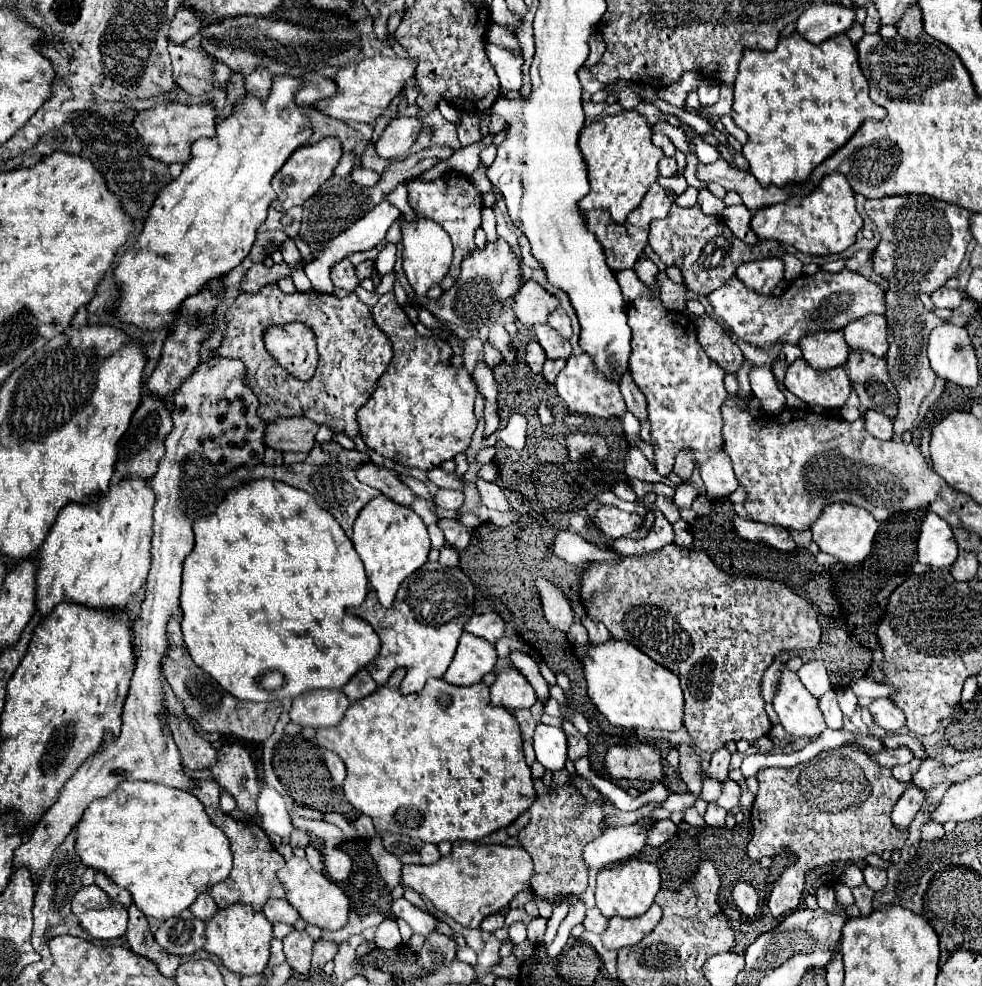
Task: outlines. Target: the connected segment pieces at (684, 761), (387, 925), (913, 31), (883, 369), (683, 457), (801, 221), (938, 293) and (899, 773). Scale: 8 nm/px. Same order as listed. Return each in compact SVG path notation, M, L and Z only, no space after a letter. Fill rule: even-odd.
M679 744L679 754L681 754L681 764L679 764L679 772L683 782L687 784L691 794L699 794L701 792L701 758L699 754L689 746L689 744Z
M385 918L379 926L377 926L377 932L375 932L375 944L377 948L397 948L401 944L401 934L399 934L399 928L397 928L397 922L391 920L391 918Z
M909 6L909 10L905 10L901 20L895 24L895 28L905 38L917 38L917 36L923 34L923 26L921 24L923 24L921 10L917 6Z
M849 350L847 372L865 410L877 410L895 418L899 396L893 382L889 382L885 358L877 358L865 350Z
M681 450L681 452L677 454L677 458L675 458L673 472L677 474L683 482L689 481L695 464L697 464L697 460L695 460L693 450Z
M839 172L825 176L813 194L805 198L789 198L783 204L761 208L751 218L751 230L759 238L791 244L799 252L811 256L845 252L849 246L855 244L855 236L861 230L861 226L863 218L855 210L855 194L847 178Z
M939 288L931 294L931 302L935 304L935 308L957 308L963 300L963 294L959 290L949 290L949 288Z
M913 758L913 762L909 762L909 764L905 764L905 766L893 766L891 772L893 772L893 776L895 776L899 782L909 784L909 782L911 782L911 776L919 770L919 766L921 766L921 760L919 760L919 758Z

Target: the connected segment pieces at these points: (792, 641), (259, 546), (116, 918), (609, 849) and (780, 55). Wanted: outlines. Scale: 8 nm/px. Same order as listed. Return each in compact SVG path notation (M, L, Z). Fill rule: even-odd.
M669 544L665 548L661 548L659 552L651 552L651 554L643 554L643 556L625 556L619 560L617 566L607 566L605 562L593 562L589 570L585 570L585 574L581 576L581 602L585 606L585 612L593 618L593 620L601 620L607 630L611 632L613 638L631 642L633 646L637 646L641 652L645 652L647 656L651 656L657 664L669 668L673 674L679 676L681 680L681 688L685 694L685 714L683 714L683 726L687 728L689 736L693 738L693 744L699 750L707 750L707 752L715 752L717 748L721 748L725 742L729 740L749 740L749 744L753 744L755 740L759 740L761 736L767 736L773 728L767 712L765 712L765 702L761 698L759 686L761 686L761 676L763 672L769 668L773 656L781 650L807 650L807 648L815 648L819 644L821 638L821 626L817 620L817 610L815 606L811 606L805 598L801 598L799 594L795 594L789 586L785 586L783 582L769 582L765 578L753 578L753 576L731 576L723 570L719 570L713 560L703 552L703 550L689 550L689 548L681 548L675 544Z
M259 478L251 480L249 484L243 484L241 488L229 490L223 498L223 502L215 508L213 514L199 518L193 522L193 532L195 532L195 548L193 552L185 558L183 564L183 584L181 584L181 610L183 610L183 622L181 622L181 632L185 638L185 646L195 660L199 668L203 668L207 674L211 674L229 694L233 694L237 700L281 700L281 698L297 698L299 694L307 690L317 690L317 688L343 688L351 676L357 674L363 666L367 666L377 654L379 654L379 636L375 630L361 618L347 614L345 606L351 604L363 604L367 596L367 576L363 570L363 562L359 554L353 548L353 542L345 536L343 528L335 522L335 518L323 510L315 498L299 488L293 488L289 484L271 480L271 478ZM279 672L283 676L283 684L279 688L267 688L265 678L267 674Z
M83 886L71 900L71 910L87 934L99 940L121 938L127 930L127 910L99 886Z
M649 820L645 824L637 822L631 826L607 828L599 838L585 846L583 858L587 866L601 870L605 866L617 864L621 860L627 860L629 856L639 854L641 848L647 844L647 832L653 824L655 822Z
M793 32L789 38L779 40L777 48L771 52L749 48L743 52L735 78L735 102L731 118L749 136L741 152L749 162L749 172L755 174L763 186L785 188L789 184L807 182L811 172L833 152L837 152L867 118L883 116L885 110L869 98L869 84L859 68L857 50L845 34L837 34L815 46Z

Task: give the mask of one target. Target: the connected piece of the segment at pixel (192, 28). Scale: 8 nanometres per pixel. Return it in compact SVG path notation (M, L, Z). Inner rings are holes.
M179 8L175 18L169 24L167 40L175 42L175 44L183 44L187 38L191 38L193 34L199 32L201 24L205 24L205 22L199 20L199 14L195 14L193 10L187 10L187 8Z

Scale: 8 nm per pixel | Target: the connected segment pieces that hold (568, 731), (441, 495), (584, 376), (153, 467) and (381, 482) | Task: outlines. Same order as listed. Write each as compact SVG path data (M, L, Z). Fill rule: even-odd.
M563 720L563 722L561 722L561 728L563 728L565 736L569 738L569 740L567 740L567 746L569 746L569 752L567 752L567 754L569 754L569 758L571 758L571 760L577 760L577 758L581 758L581 756L587 756L587 750L589 750L587 738L585 738L583 734L579 734L569 720Z
M439 490L433 496L433 502L437 508L445 510L459 510L463 506L463 494L459 490Z
M589 354L571 356L567 360L567 366L563 368L563 372L557 376L555 388L557 388L559 396L567 402L569 412L573 412L573 414L587 414L587 416L611 418L611 416L621 416L627 410L625 408L625 400L623 400L623 396L619 392L617 382L609 380L607 376L603 376L595 368L595 362L593 362L593 358Z
M149 394L143 396L139 408L135 410L131 424L127 428L127 432L123 434L123 438L117 444L117 462L115 462L115 474L111 478L111 484L117 484L123 478L143 478L143 480L151 480L157 474L157 464L165 454L165 438L171 432L173 422L169 418L169 408L163 406L163 402L159 402L157 398L151 398Z
M365 462L355 470L355 474L357 474L359 482L379 490L381 494L395 500L397 504L411 506L413 500L415 500L415 494L399 480L395 470L387 470L387 468L375 466L373 462Z

